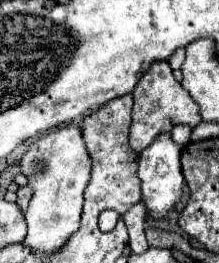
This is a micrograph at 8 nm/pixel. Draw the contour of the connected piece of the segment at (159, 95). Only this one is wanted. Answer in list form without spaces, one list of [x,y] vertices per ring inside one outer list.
[[[167,61],[153,63],[149,73],[145,73],[145,77],[141,77],[141,81],[137,83],[133,91],[133,99],[135,103],[133,103],[133,125],[131,125],[129,143],[137,153],[141,153],[147,145],[151,145],[155,137],[159,137],[161,133],[169,133],[175,125],[197,127],[201,123],[199,105],[189,97],[189,93],[181,87],[181,83],[175,81]]]

